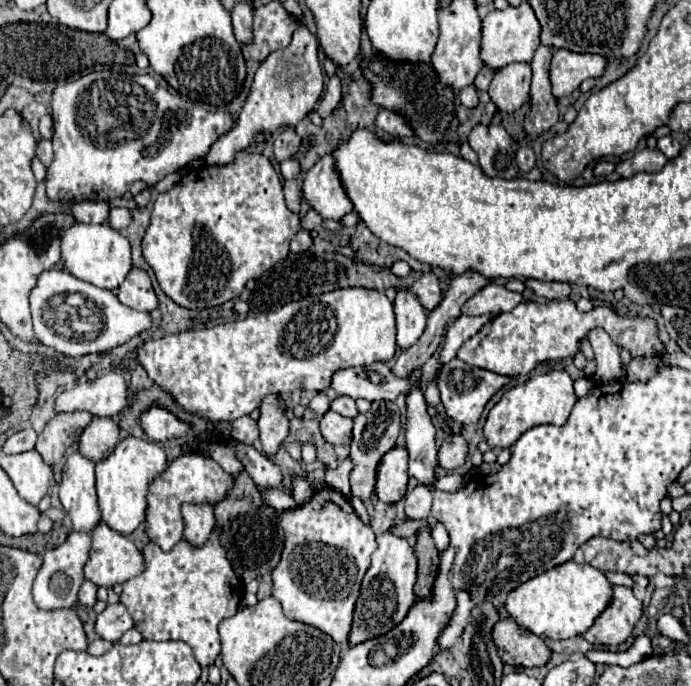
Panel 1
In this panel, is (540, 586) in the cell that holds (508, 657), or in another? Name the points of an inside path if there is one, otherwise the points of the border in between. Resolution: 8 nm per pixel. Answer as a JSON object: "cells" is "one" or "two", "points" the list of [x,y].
{"cells":"two","points":[[510,617],[516,620],[516,622],[522,628],[524,628],[524,630],[529,630],[530,632],[536,634],[536,636],[541,636],[544,639]]}

